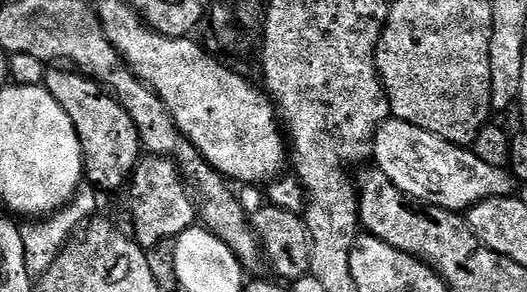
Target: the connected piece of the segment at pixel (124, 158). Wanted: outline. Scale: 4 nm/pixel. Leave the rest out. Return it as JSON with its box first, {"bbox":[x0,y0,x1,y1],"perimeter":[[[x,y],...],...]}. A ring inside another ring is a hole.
{"bbox":[43,66,142,192],"perimeter":[[[64,66],[53,68],[56,68],[53,72],[52,69],[45,71],[43,87],[55,98],[58,106],[66,110],[70,122],[76,128],[84,155],[87,183],[92,183],[104,192],[112,192],[120,187],[123,189],[131,181],[132,174],[142,159],[140,135],[130,114],[126,114],[123,106],[95,80],[89,80],[87,76]]]}

